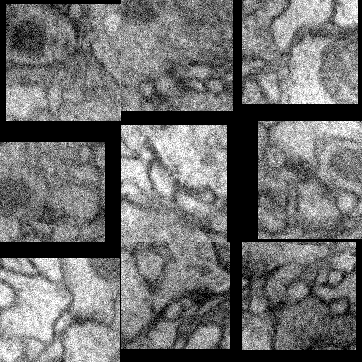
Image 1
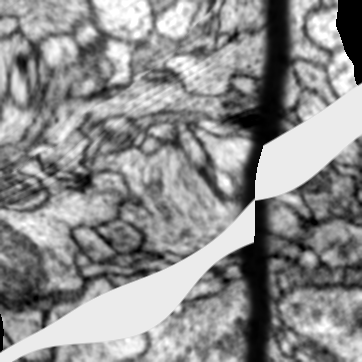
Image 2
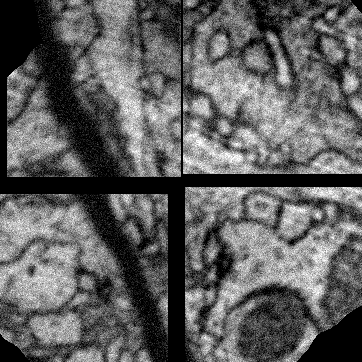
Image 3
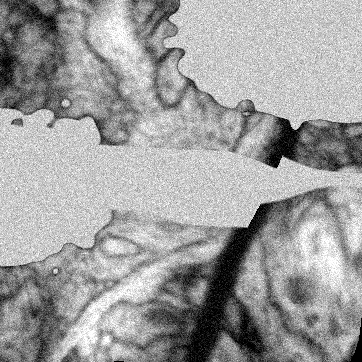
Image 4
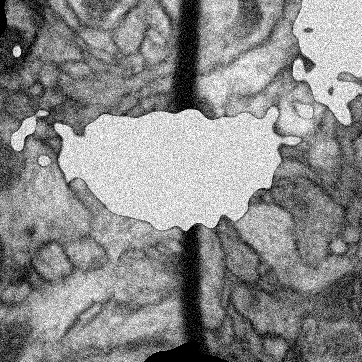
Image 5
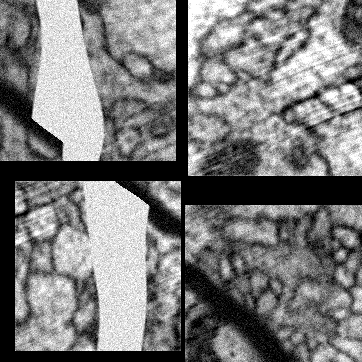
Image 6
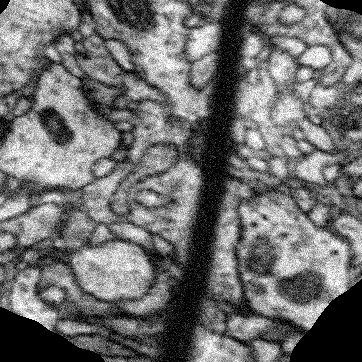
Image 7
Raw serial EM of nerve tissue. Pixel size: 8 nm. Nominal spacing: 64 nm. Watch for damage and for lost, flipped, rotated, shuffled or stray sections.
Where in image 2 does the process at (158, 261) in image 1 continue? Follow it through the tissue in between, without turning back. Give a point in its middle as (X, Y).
(242, 83)

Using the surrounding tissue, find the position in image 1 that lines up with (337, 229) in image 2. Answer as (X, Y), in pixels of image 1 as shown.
(29, 113)

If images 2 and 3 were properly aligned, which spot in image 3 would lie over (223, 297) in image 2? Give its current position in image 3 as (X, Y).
(249, 118)

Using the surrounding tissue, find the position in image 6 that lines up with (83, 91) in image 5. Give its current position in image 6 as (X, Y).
(325, 291)

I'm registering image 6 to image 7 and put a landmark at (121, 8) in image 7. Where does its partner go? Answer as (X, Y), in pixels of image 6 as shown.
(350, 21)

